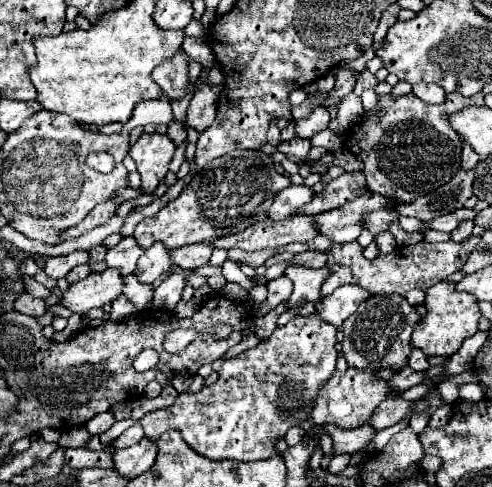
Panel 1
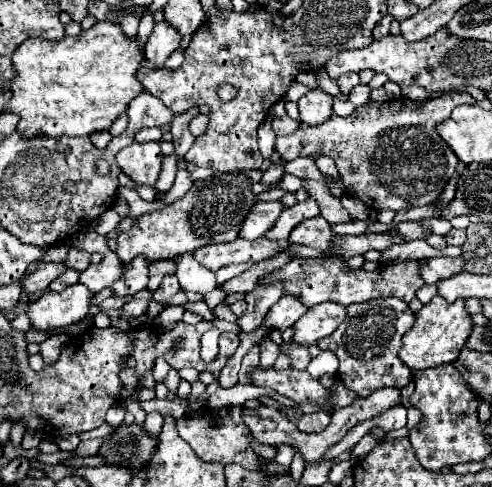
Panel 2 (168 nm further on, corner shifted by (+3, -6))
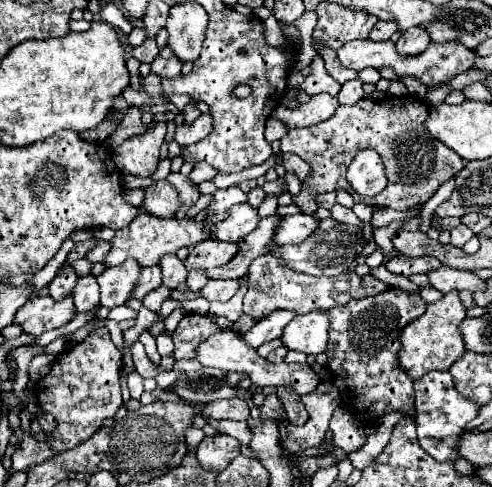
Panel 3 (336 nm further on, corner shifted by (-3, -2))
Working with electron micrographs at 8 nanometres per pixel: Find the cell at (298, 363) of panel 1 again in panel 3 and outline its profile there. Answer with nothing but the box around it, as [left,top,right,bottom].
[195,434,239,470]

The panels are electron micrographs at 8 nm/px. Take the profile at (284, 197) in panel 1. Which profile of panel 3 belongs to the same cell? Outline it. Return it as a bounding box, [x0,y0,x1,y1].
[205,204,259,242]

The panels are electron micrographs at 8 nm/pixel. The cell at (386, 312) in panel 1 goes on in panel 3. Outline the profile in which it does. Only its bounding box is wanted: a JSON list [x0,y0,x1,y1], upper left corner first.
[325,286,427,426]

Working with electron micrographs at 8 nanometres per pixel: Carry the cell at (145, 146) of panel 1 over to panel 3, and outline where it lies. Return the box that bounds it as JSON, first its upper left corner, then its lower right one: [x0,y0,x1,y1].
[113,122,167,176]

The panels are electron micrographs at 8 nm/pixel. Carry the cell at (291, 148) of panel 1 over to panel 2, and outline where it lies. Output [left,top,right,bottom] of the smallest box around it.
[261,159,285,185]

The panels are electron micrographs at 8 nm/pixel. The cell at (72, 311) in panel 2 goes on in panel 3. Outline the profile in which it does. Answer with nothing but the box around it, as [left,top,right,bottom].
[13,294,75,336]

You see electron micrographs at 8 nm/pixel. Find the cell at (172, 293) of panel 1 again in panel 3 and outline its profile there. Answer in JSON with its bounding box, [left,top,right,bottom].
[159,254,187,288]

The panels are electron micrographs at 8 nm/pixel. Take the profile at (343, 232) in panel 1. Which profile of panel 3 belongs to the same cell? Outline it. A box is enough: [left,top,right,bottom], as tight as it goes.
[275,214,317,244]

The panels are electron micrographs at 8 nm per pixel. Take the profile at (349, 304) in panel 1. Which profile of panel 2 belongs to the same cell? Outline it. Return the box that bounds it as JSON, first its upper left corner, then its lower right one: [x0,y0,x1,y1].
[293,302,345,346]

